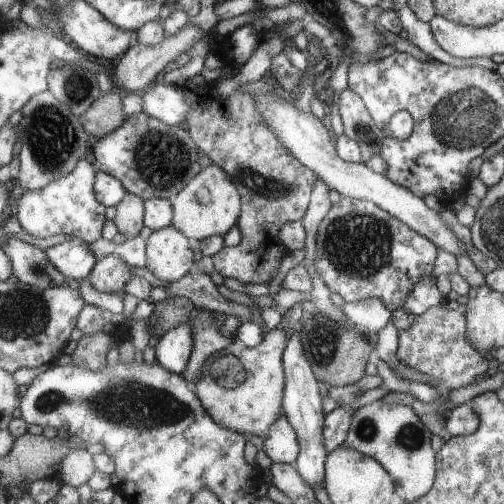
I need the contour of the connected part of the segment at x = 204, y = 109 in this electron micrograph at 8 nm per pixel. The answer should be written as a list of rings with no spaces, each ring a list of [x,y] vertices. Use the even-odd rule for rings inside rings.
[[[192,81],[186,85],[184,98],[188,100],[192,112],[188,114],[185,127],[194,138],[199,150],[212,159],[213,164],[220,166],[232,178],[242,198],[242,215],[237,224],[242,232],[242,242],[238,246],[223,247],[213,257],[214,270],[222,278],[232,278],[244,285],[267,285],[283,262],[281,255],[286,255],[287,248],[279,240],[280,228],[293,221],[301,221],[307,212],[312,188],[316,182],[316,174],[306,165],[303,165],[296,156],[288,150],[282,141],[276,138],[272,130],[264,124],[260,112],[254,104],[254,94],[250,92],[236,92],[228,98],[218,100],[214,98],[214,85],[200,84],[196,86]]]

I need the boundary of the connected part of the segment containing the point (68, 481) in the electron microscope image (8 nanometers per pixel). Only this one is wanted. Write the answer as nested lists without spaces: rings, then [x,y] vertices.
[[[72,446],[72,450],[62,462],[60,479],[65,485],[80,488],[84,484],[89,484],[96,472],[99,470],[94,462],[94,454],[90,454],[85,446]]]

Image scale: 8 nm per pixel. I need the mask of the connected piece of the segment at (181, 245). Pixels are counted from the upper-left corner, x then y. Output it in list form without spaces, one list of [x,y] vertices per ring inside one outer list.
[[[171,225],[153,231],[146,240],[145,267],[164,282],[179,280],[194,264],[194,252],[188,246],[188,240]]]

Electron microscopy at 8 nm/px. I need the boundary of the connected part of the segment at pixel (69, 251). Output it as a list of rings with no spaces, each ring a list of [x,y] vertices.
[[[70,237],[64,244],[56,245],[46,252],[52,264],[74,280],[91,276],[99,264],[98,256],[90,248],[90,243],[82,238]]]

